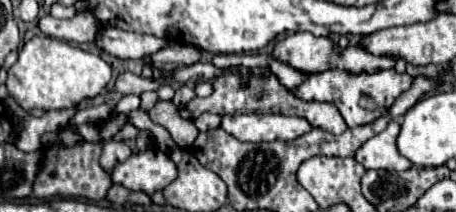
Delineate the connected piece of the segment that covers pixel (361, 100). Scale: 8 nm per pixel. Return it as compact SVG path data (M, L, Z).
M333 69L333 71L309 75L299 87L293 89L293 95L299 97L301 101L307 101L307 103L309 101L333 103L339 109L339 113L343 115L345 123L349 127L357 127L357 125L365 125L365 123L381 117L385 113L385 109L389 109L389 105L405 89L409 89L411 81L413 81L413 77L409 77L407 73L397 73L395 69L377 71L377 73L371 73L371 75L349 75L345 71Z

